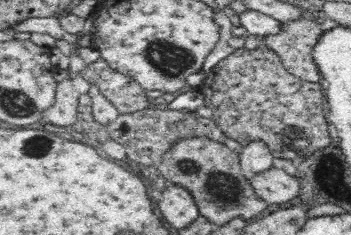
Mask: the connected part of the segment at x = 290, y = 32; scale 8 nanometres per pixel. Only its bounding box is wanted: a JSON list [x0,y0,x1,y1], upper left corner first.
[259,18,326,83]

